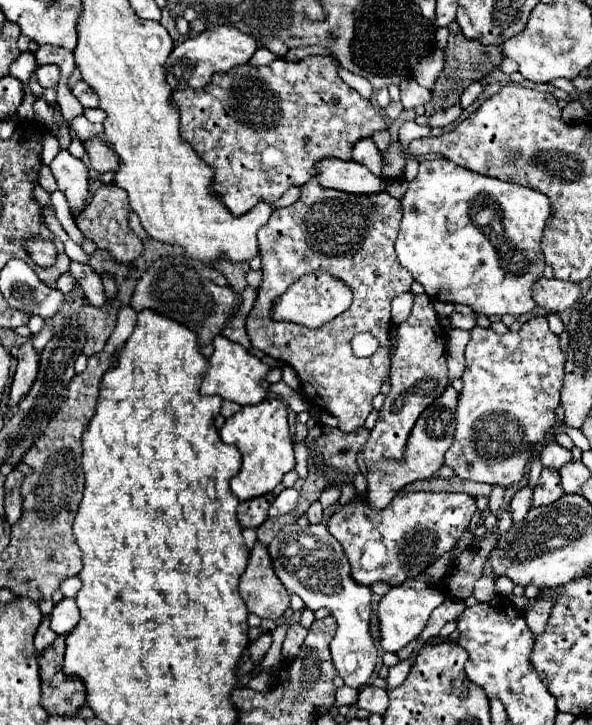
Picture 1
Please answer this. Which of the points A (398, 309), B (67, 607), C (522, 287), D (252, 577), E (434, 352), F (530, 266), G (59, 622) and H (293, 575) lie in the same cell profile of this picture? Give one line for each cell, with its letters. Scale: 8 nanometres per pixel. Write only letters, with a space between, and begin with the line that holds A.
A
B G
C F
D
E
H

